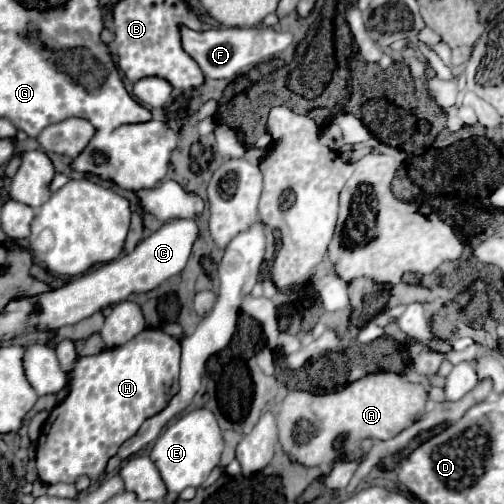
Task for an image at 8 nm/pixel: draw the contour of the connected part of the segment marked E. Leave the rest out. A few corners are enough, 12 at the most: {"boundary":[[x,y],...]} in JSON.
{"boundary":[[211,410],[181,416],[151,460],[169,492],[201,486],[223,436]]}

